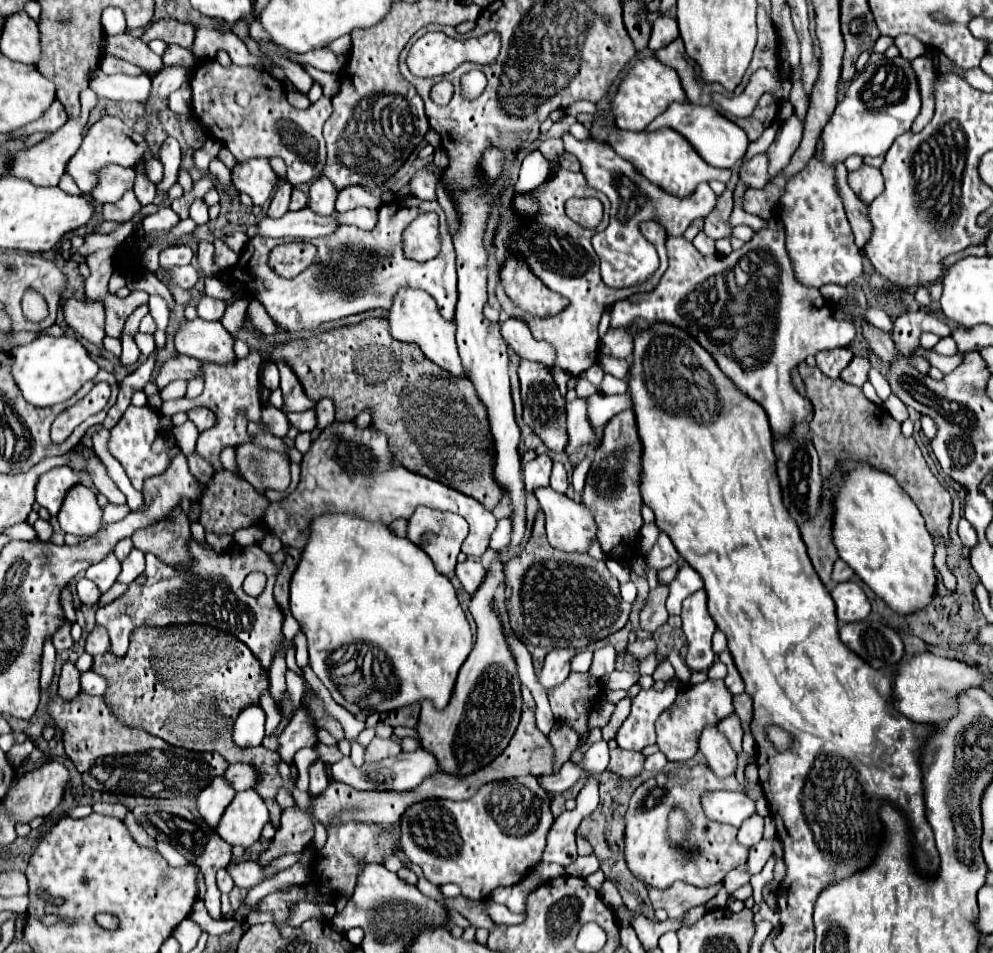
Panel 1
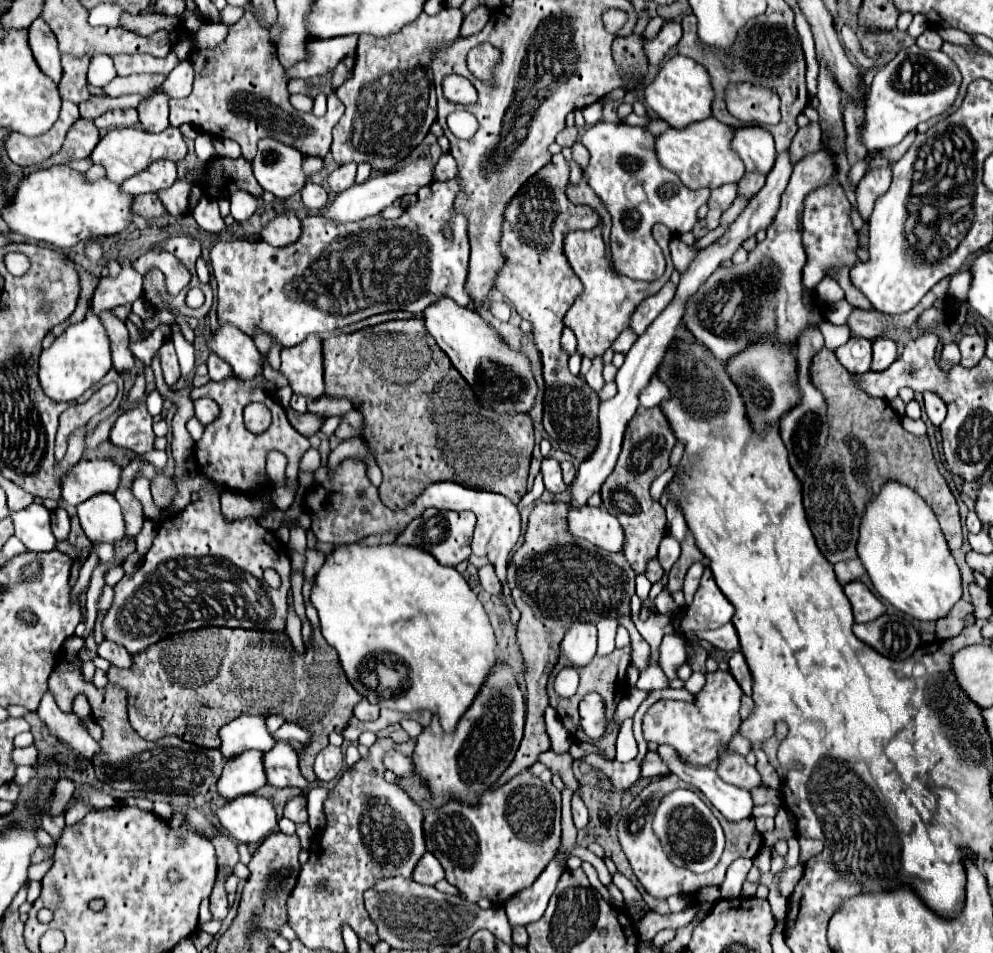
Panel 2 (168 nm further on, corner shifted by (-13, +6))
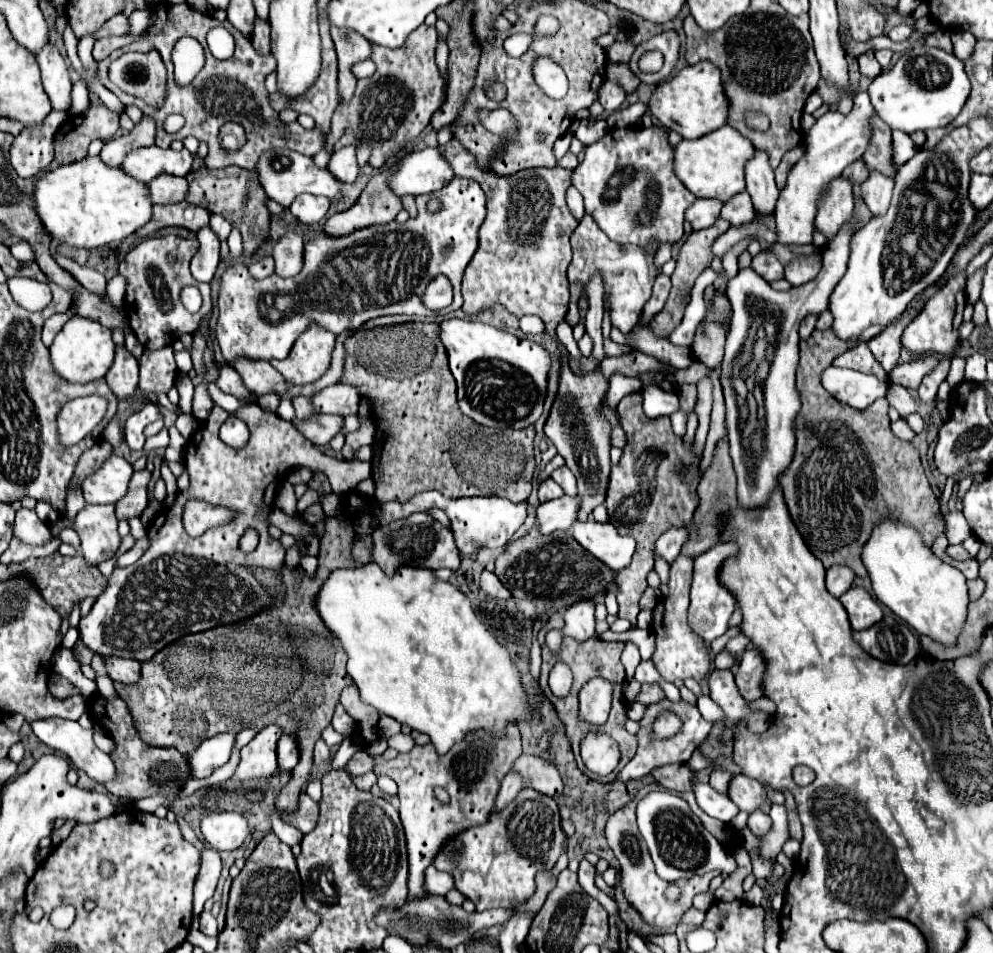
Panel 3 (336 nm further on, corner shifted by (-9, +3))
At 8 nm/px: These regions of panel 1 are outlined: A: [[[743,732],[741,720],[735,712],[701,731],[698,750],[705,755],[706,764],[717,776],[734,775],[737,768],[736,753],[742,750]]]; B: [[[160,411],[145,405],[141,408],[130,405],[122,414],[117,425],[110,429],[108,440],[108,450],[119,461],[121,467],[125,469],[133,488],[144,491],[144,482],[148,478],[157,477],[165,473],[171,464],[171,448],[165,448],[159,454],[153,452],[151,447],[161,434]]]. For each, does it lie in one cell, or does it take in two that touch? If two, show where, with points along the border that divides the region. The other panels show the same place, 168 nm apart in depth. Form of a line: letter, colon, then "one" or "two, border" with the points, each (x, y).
A: two, border (716, 725), (727, 739), (736, 752)
B: one

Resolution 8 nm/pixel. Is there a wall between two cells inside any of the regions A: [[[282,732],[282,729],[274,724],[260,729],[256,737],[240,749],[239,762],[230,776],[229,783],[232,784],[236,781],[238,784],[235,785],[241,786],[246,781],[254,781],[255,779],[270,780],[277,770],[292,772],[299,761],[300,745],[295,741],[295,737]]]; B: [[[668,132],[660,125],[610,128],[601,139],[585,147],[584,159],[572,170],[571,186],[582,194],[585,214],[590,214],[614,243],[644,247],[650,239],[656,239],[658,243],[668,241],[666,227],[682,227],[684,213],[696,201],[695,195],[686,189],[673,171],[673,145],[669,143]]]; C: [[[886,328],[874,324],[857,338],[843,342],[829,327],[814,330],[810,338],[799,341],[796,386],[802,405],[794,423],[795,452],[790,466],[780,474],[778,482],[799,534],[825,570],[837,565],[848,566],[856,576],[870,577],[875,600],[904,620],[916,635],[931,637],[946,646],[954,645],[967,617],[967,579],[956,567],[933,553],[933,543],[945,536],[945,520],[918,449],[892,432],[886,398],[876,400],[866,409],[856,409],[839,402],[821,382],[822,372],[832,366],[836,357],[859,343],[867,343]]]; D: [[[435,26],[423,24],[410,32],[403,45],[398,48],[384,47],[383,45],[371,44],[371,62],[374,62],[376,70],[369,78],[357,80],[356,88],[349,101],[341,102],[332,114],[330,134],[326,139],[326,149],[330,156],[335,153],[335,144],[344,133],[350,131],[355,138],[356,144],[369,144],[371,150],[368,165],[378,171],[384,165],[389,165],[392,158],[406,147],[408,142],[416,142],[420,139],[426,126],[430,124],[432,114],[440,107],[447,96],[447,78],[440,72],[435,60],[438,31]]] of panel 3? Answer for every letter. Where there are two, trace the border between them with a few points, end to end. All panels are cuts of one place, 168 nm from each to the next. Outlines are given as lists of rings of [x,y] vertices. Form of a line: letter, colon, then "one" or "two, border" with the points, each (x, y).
A: two, border (282, 733), (276, 744), (276, 763), (278, 769)
B: one
C: two, border (931, 547), (910, 524), (884, 519), (872, 528), (861, 549), (860, 557), (867, 575)
D: one

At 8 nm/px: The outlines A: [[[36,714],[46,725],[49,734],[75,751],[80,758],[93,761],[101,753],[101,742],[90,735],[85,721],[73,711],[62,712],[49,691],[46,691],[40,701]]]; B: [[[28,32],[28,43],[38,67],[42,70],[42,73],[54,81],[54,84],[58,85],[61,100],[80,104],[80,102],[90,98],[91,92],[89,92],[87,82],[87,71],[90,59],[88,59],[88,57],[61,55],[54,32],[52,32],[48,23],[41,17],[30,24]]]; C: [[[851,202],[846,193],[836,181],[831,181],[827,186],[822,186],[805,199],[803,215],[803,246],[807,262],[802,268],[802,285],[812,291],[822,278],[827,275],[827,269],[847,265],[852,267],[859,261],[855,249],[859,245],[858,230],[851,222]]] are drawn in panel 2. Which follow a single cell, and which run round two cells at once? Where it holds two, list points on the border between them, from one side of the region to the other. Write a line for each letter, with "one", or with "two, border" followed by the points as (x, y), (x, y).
A: one
B: two, border (61, 55), (62, 75), (58, 85)
C: one

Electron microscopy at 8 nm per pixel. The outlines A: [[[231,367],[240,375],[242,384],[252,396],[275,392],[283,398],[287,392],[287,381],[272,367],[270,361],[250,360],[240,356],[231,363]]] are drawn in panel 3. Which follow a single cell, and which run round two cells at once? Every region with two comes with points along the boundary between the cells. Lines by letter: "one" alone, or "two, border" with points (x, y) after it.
A: one

